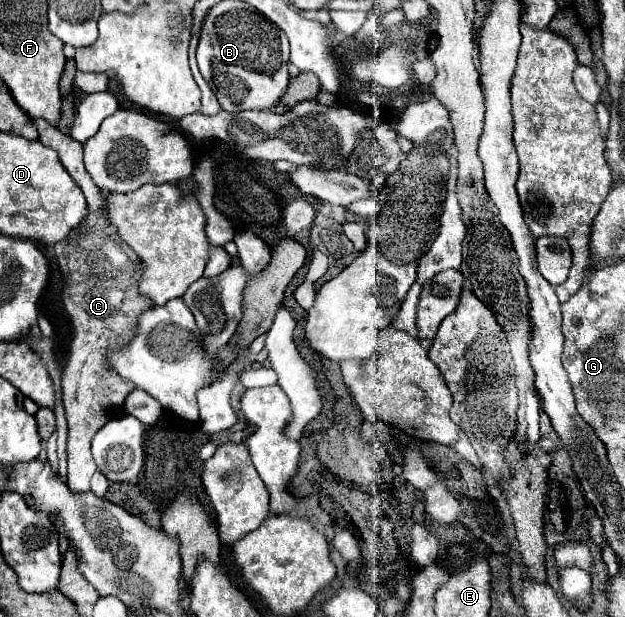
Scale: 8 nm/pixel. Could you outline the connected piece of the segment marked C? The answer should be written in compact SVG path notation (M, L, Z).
M32 119L34 127L40 133L40 143L58 151L62 165L82 189L88 201L90 217L70 233L68 239L54 245L60 271L64 273L64 291L62 301L74 325L74 337L70 343L70 355L66 369L62 373L62 391L64 407L68 419L68 487L76 493L90 491L90 477L96 473L96 463L90 453L90 441L96 431L108 421L106 411L114 405L124 405L126 395L134 389L132 383L124 381L112 373L106 365L106 355L118 345L124 345L126 339L134 333L134 323L138 317L152 305L152 301L138 293L138 281L142 275L140 259L136 259L126 247L116 229L108 223L108 215L102 215L102 191L94 185L82 163L82 145L70 135L60 133L58 127L46 123L44 119Z

